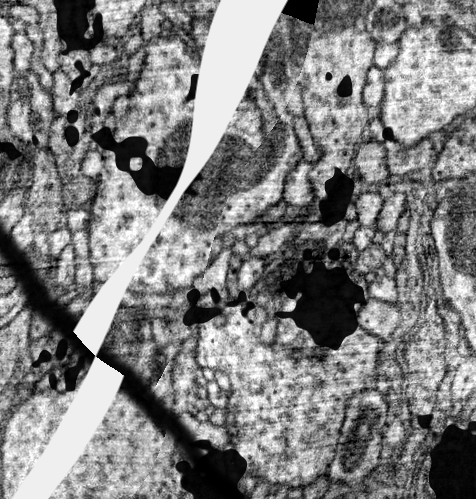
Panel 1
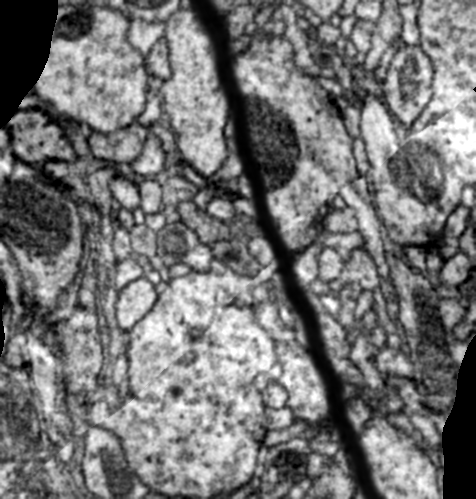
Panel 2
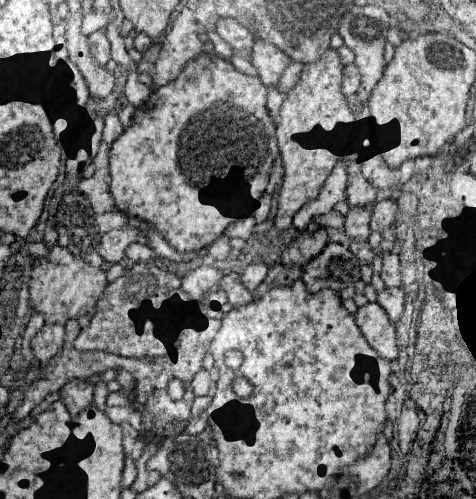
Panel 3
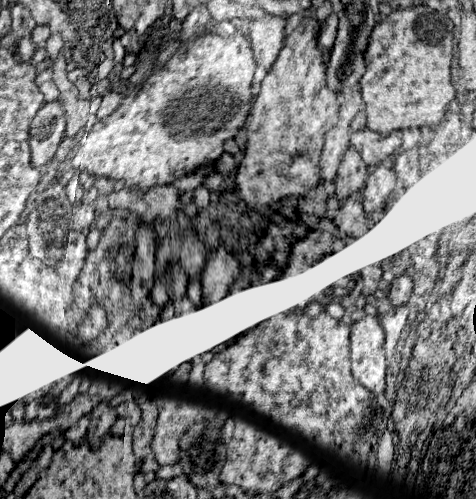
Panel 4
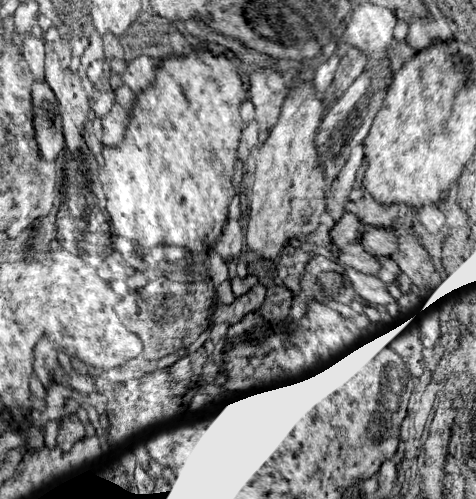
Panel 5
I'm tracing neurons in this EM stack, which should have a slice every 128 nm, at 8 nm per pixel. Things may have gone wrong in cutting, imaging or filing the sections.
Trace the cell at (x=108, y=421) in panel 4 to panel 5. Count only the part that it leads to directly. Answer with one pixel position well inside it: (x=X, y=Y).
(x=73, y=429)

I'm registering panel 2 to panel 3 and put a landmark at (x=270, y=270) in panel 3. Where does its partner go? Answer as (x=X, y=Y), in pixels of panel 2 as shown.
(x=241, y=248)

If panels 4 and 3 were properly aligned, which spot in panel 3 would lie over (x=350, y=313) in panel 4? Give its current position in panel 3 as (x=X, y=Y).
(x=357, y=301)

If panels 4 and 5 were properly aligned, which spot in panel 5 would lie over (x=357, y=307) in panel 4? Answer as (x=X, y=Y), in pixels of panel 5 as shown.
(x=356, y=305)

